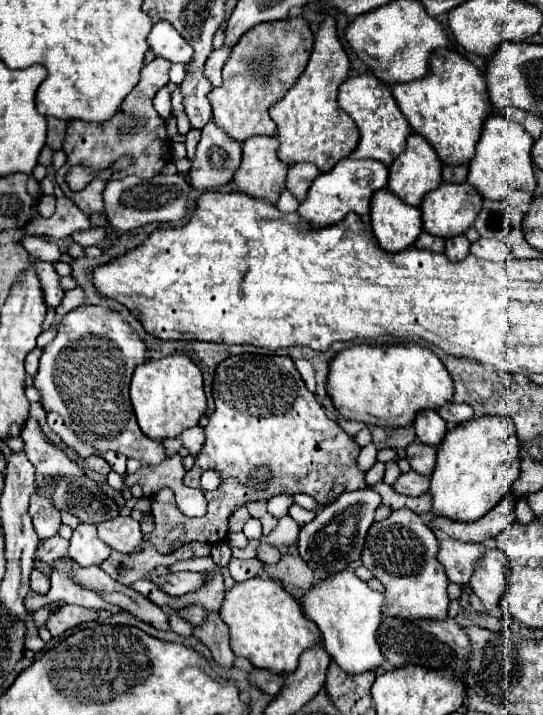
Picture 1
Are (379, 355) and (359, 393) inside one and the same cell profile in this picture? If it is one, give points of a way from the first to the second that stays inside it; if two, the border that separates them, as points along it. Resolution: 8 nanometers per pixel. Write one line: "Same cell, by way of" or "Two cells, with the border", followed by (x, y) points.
Same cell, by way of (361, 384)

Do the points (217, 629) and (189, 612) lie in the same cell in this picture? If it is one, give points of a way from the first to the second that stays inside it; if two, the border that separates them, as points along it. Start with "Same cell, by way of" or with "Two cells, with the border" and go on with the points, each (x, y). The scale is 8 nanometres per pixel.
Two cells, with the border (192, 626), (200, 626), (204, 622), (205, 614), (207, 612)

